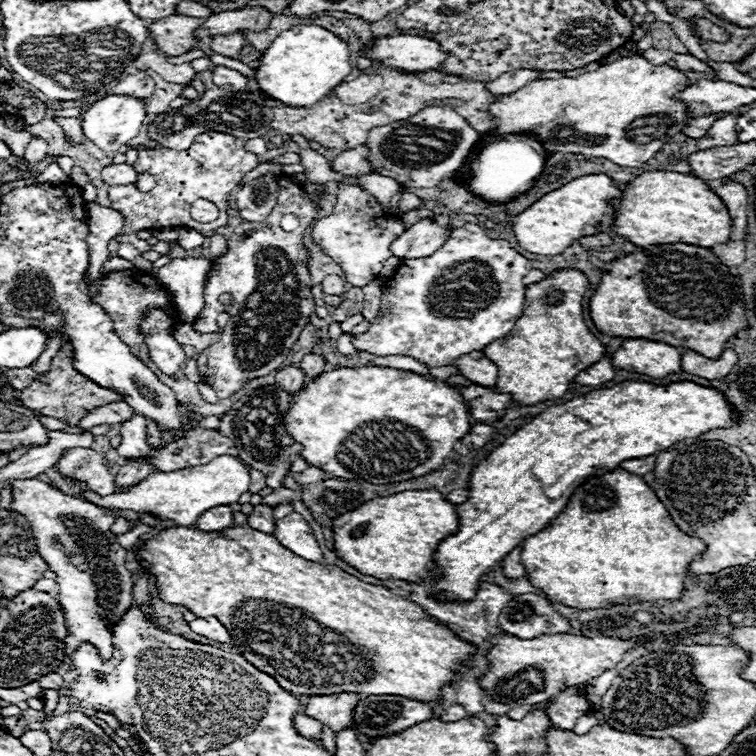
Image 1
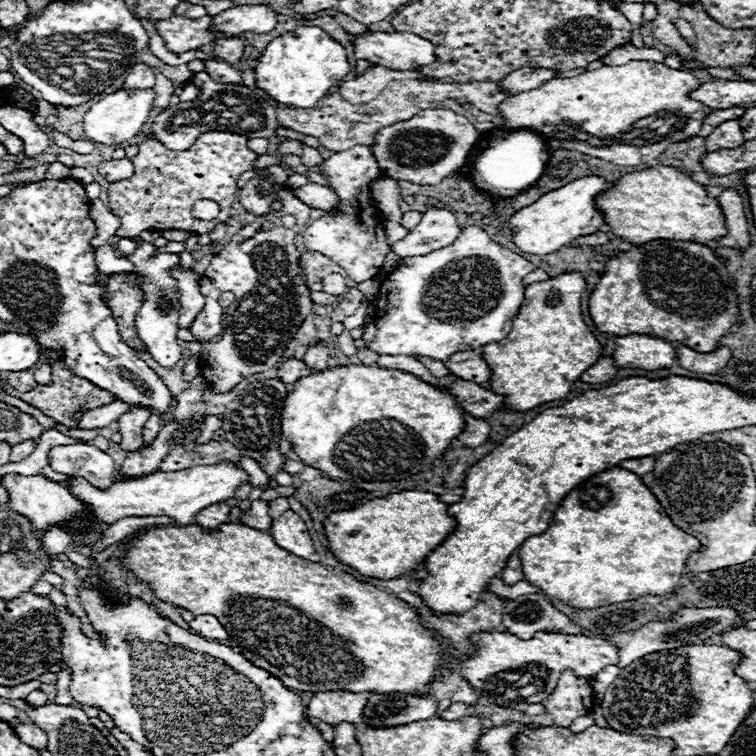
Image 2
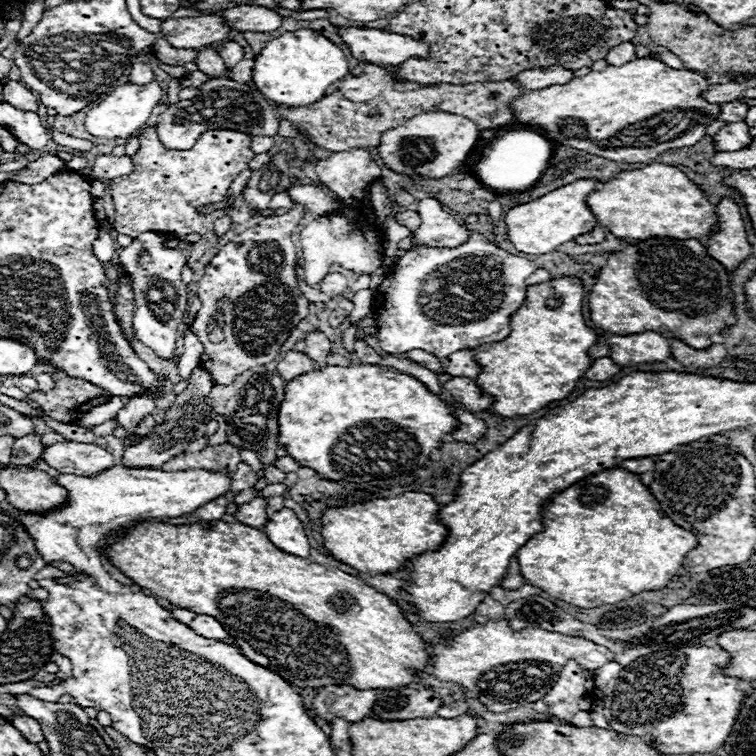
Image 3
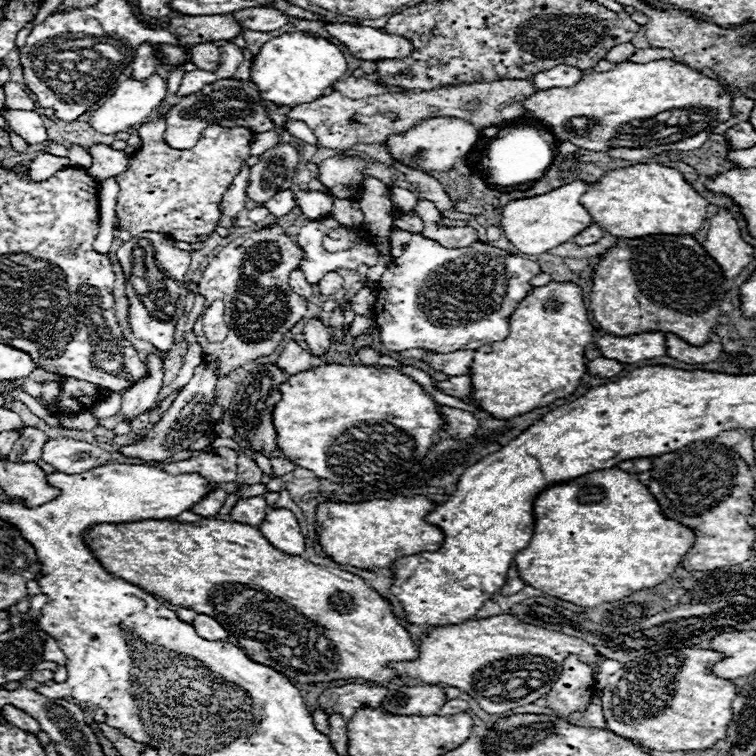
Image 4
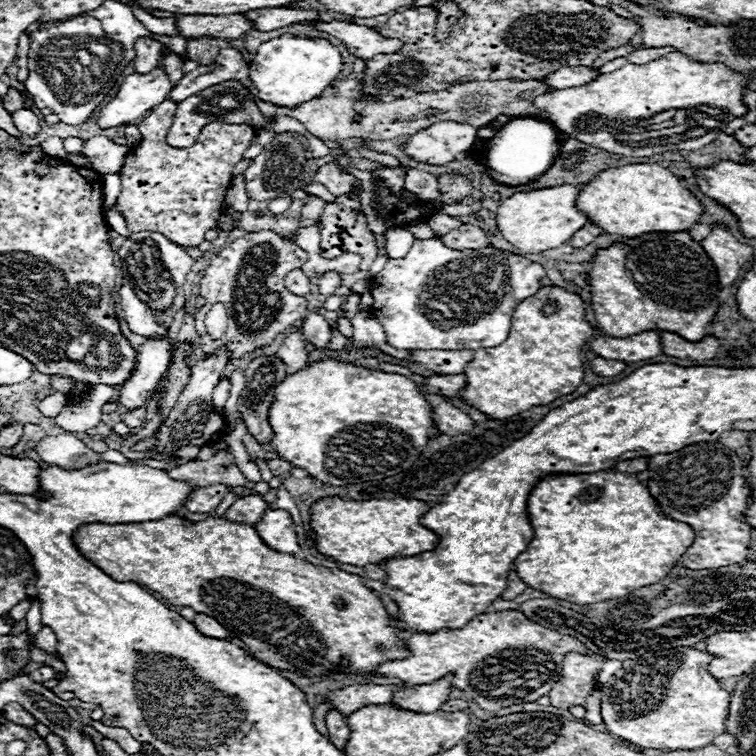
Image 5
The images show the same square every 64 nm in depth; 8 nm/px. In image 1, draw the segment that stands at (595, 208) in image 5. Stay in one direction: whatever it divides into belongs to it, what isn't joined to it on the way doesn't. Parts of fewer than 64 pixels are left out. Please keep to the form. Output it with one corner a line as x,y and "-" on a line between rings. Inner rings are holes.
654,170
624,184
622,198
614,206
612,230
642,248
672,242
712,248
714,244
728,242
730,216
722,200
700,178
672,170

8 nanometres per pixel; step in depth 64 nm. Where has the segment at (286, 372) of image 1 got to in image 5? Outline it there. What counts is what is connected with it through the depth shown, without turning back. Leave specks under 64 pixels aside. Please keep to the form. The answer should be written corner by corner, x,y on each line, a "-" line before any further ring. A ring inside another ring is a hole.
300,330
288,332
284,336
284,342
282,342
280,350
278,350
278,356
288,366
288,374
298,372
300,368
306,366
308,350
306,350
306,340
304,340
304,336
302,336

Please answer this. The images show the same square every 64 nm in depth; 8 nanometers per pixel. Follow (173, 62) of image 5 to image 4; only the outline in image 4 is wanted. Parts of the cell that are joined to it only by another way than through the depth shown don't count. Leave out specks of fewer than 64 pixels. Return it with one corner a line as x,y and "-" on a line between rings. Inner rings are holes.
170,66
170,70
168,70
168,92
170,94
174,94
178,90
182,76
184,76
184,70
180,66

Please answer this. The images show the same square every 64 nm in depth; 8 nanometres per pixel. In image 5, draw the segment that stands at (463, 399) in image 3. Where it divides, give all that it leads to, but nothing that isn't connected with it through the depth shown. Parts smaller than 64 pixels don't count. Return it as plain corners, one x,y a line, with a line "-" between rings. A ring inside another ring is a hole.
432,374
432,376
424,378
422,386
430,394
454,398
458,394
458,390
466,386
466,376
464,374

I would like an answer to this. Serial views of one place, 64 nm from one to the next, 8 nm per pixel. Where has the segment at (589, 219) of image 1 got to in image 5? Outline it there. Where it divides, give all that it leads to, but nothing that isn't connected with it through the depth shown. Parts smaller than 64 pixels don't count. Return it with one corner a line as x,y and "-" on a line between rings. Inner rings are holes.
572,184
516,192
500,202
500,208
496,212
496,226
510,244
528,254
558,248
560,244
568,242
574,236
574,232
578,232
588,222
588,218
576,208
578,192
580,190

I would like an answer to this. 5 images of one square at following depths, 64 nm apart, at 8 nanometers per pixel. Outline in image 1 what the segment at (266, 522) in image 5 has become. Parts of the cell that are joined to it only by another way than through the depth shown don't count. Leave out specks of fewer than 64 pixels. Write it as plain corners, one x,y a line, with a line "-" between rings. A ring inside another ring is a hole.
290,512
282,520
276,520
274,536
284,548
292,550
294,554
300,554
302,558
312,560
312,562
324,562
320,546
314,540
310,526
306,524
306,520
300,514

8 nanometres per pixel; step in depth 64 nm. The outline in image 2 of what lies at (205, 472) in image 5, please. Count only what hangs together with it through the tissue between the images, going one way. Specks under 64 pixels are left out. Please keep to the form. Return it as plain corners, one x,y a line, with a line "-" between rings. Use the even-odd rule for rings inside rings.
210,440
204,446
194,446
194,442
192,442
192,444
172,450
172,454
168,454
168,458
164,458
164,462
160,464
160,470
176,472
176,470
192,468
192,466
212,466
212,464
218,464
224,460
228,460
232,464
240,462
240,450
232,442

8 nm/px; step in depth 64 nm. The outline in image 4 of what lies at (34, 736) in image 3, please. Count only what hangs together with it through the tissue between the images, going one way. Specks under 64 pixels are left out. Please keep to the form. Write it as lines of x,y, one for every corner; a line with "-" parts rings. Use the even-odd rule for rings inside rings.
4,706
2,708
2,716
8,720
8,722
12,722
14,726
18,726
18,728
22,728
24,732
32,732
32,734
36,734
38,730
40,730
40,724
30,716
30,714
26,714
26,712
22,712
20,708
16,708
16,706

